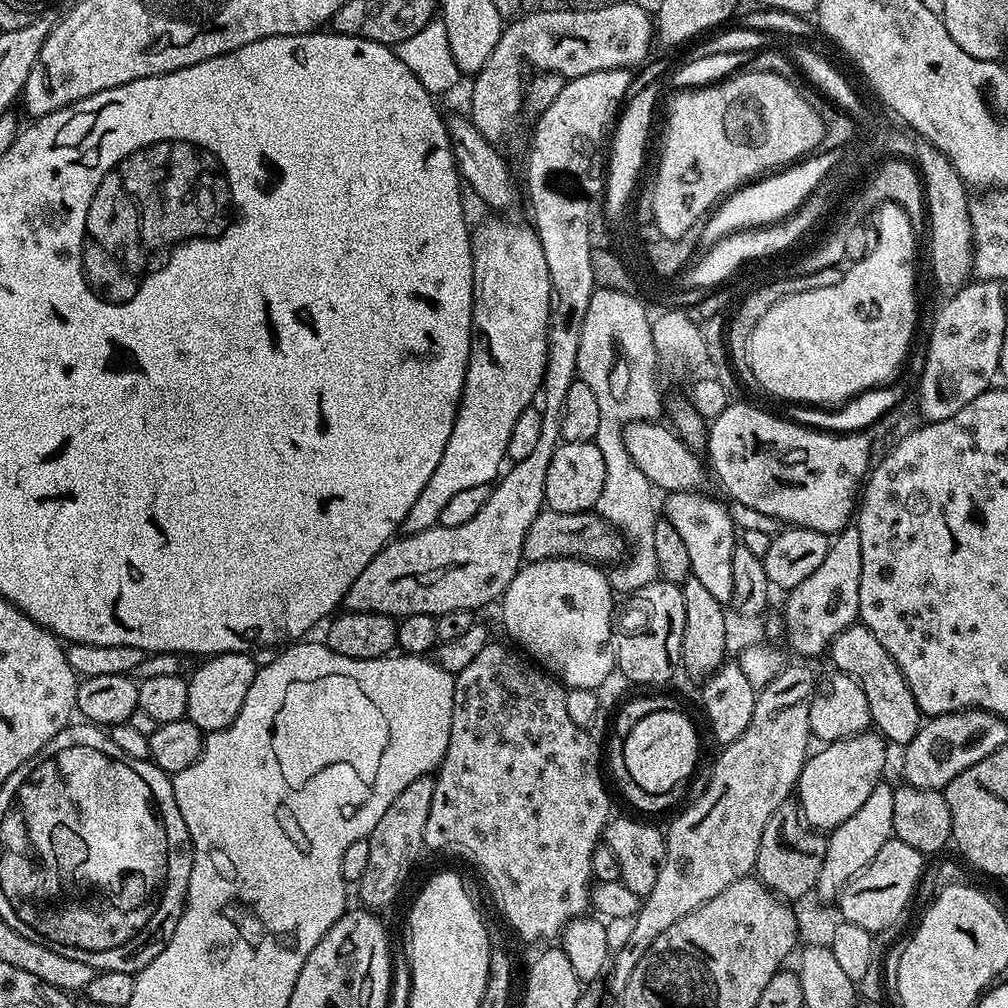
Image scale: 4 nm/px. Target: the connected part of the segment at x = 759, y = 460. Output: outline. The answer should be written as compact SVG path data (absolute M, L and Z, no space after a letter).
M729 403L722 414L718 414L716 420L711 421L708 430L708 443L706 445L707 463L716 471L716 476L720 479L720 484L729 492L732 500L742 502L742 506L750 506L750 510L758 510L758 514L770 514L770 518L778 518L781 525L795 526L798 528L809 528L815 532L826 532L835 534L841 532L843 528L849 527L853 523L854 513L858 508L858 493L870 471L870 465L873 463L872 444L867 440L864 434L835 434L831 436L828 432L815 432L812 428L799 428L796 424L791 424L788 420L779 420L776 416L771 416L768 412L763 412L760 408L755 408L752 404Z

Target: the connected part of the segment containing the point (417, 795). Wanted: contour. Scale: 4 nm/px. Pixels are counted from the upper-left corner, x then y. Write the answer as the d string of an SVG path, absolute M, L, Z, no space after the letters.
M431 775L414 778L394 802L382 814L378 826L368 835L370 842L370 859L366 865L366 874L358 882L360 888L359 903L369 910L388 908L396 900L396 891L400 883L412 872L420 852L425 851L424 835L426 834L426 818L430 818L430 802L434 798L435 779Z

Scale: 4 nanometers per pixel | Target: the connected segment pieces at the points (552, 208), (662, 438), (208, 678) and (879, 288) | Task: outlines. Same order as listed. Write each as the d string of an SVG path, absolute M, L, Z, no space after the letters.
M615 68L582 74L568 80L554 102L550 102L550 106L546 106L546 110L535 117L536 129L532 132L532 149L528 152L526 200L532 203L531 223L540 240L542 254L546 254L546 266L552 283L552 307L548 309L548 361L544 367L542 385L542 435L539 436L535 449L527 458L515 461L511 465L512 469L509 467L503 473L502 479L492 488L490 498L486 498L486 506L482 506L482 510L478 510L478 514L474 514L470 522L462 522L462 526L449 528L427 528L389 540L388 545L372 559L370 566L366 566L366 570L362 570L362 574L354 578L354 586L350 586L350 590L344 595L343 607L347 611L377 612L393 618L403 618L410 614L430 614L437 617L446 614L446 610L477 610L476 608L491 600L499 601L522 566L526 530L530 530L530 522L534 522L534 518L538 518L545 507L546 470L550 470L550 458L554 458L554 450L562 443L560 415L564 409L566 394L578 379L576 367L578 342L582 342L582 318L586 318L586 306L590 306L590 298L598 287L592 265L592 215L595 212L597 214L598 205L604 199L606 145L609 143L610 129L617 119L618 109L625 103L633 87L632 75L627 68Z
M636 420L624 429L624 441L626 442L626 450L630 450L630 458L634 458L634 464L638 466L638 470L642 470L642 474L646 474L653 489L660 491L661 488L661 493L667 494L669 492L695 492L705 487L703 485L704 468L706 472L705 461L701 457L700 461L696 457L699 455L693 449L686 447L680 441L679 435L667 423L654 420Z
M223 652L221 656L209 656L193 670L192 676L187 677L188 693L186 694L186 710L188 711L187 719L194 722L194 726L198 726L200 731L207 734L209 732L217 732L226 726L230 726L230 722L234 722L234 718L238 718L238 710L242 710L242 702L246 702L246 694L250 690L250 682L254 682L257 661L252 661L253 657L247 652Z
M885 200L875 209L876 226L874 225L875 244L860 260L851 265L849 272L845 271L834 286L822 286L818 290L806 290L798 294L789 294L777 304L772 304L766 314L754 326L754 330L748 335L748 359L746 367L752 371L752 376L772 396L781 396L784 400L801 400L804 404L828 404L827 406L840 406L845 402L857 397L870 388L884 386L893 379L895 372L901 371L908 355L908 347L912 341L912 334L916 330L918 317L916 317L916 232L917 225L910 222L906 210L894 202Z

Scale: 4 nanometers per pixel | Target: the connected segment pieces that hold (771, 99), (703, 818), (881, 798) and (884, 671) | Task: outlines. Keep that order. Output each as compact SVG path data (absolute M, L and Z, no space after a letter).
M776 70L766 73L740 72L719 83L709 84L707 87L693 87L691 90L684 90L676 94L672 105L668 108L668 129L664 132L664 149L660 152L660 165L656 168L656 185L652 188L652 194L650 193L650 201L653 206L651 223L655 225L657 233L668 230L670 234L678 234L683 227L688 226L688 223L694 224L699 219L705 219L724 197L729 196L736 189L743 188L745 184L817 151L824 134L824 120L820 117L817 105L815 103L812 105L786 77L779 76L778 72Z
M796 664L781 668L773 680L759 689L756 694L754 714L750 718L750 726L746 726L743 734L732 744L723 745L720 757L709 774L709 784L704 793L666 828L664 837L664 860L658 870L658 882L654 882L654 890L643 901L642 907L631 921L632 929L628 932L628 941L610 956L608 988L616 994L623 994L626 982L630 982L630 974L634 974L634 966L642 962L646 950L658 938L658 934L670 930L678 918L686 918L690 910L698 910L710 898L718 898L730 882L738 882L749 875L756 867L758 846L762 842L762 830L766 830L766 822L770 822L770 814L782 806L797 791L804 762L810 755L810 698L816 686L817 677L802 665Z
M881 782L870 790L870 798L846 818L837 828L827 833L826 854L822 858L822 870L818 870L818 882L814 889L817 901L831 902L839 897L844 887L854 879L861 870L868 865L886 846L886 842L893 839L892 827L894 826L894 788L888 782Z
M855 623L842 630L832 639L830 645L831 667L838 672L845 672L866 694L866 706L870 706L870 718L875 731L884 737L889 745L903 746L918 734L922 723L920 707L914 702L914 694L894 658L886 654L886 646L870 634L865 624Z

